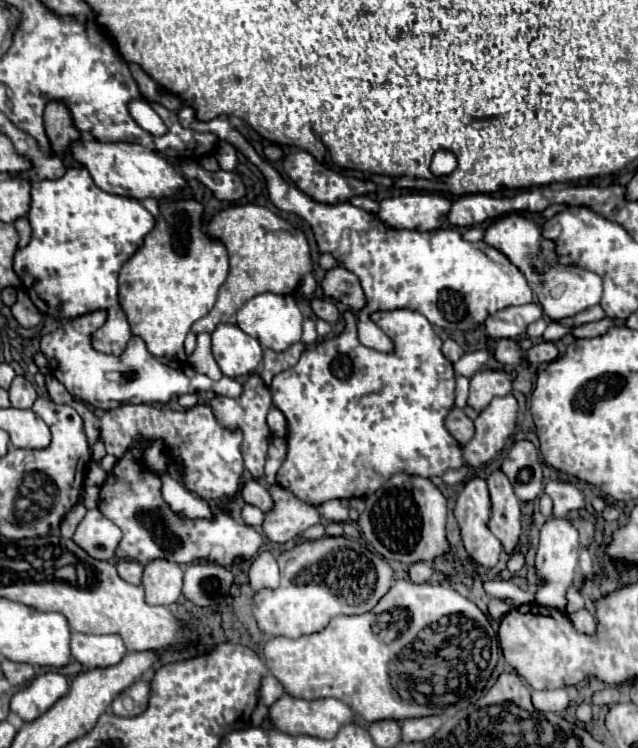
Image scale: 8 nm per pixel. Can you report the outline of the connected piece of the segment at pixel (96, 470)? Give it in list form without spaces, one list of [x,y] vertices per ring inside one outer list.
[[[92,460],[86,474],[86,486],[102,486],[102,482],[104,482],[104,470]]]

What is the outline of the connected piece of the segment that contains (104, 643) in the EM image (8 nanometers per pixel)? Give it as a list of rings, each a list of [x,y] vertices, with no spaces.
[[[72,632],[70,650],[72,656],[86,668],[118,664],[126,654],[126,646],[118,634],[94,636],[94,634]]]

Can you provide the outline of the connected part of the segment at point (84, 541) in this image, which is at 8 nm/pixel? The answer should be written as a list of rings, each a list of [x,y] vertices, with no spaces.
[[[92,508],[78,524],[78,530],[72,540],[86,554],[92,554],[92,558],[110,560],[114,558],[114,550],[120,538],[122,538],[120,528],[114,522],[110,522],[104,514],[100,514],[98,508]]]

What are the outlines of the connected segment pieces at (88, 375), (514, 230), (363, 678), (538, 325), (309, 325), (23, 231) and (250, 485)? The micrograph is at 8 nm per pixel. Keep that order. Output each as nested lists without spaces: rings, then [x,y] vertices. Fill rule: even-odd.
[[[92,312],[68,320],[54,332],[42,336],[42,354],[48,360],[48,368],[58,382],[80,402],[90,404],[98,410],[112,410],[124,402],[142,402],[142,404],[166,404],[172,396],[182,396],[188,392],[208,392],[214,390],[220,396],[238,398],[244,390],[242,382],[236,378],[222,376],[220,380],[210,380],[204,374],[198,374],[186,362],[168,362],[164,358],[154,358],[142,338],[132,336],[124,354],[102,354],[96,352],[90,344],[90,334],[100,328],[106,320],[104,312]]]
[[[504,214],[496,218],[484,230],[484,242],[490,248],[500,250],[526,278],[528,286],[538,298],[544,314],[550,320],[560,320],[566,316],[576,316],[578,312],[596,306],[602,298],[602,278],[590,270],[578,266],[556,266],[556,244],[550,238],[544,238],[542,226],[522,214]]]
[[[396,580],[388,594],[366,614],[336,616],[316,634],[300,638],[272,638],[264,646],[270,674],[278,678],[286,694],[304,700],[338,698],[366,722],[406,720],[424,716],[454,716],[482,696],[482,690],[498,660],[498,640],[486,614],[476,604],[440,584],[414,584]]]
[[[540,318],[540,320],[532,322],[532,324],[528,326],[528,330],[526,330],[526,336],[528,336],[528,338],[532,338],[532,340],[540,340],[542,332],[546,330],[546,326],[548,326],[548,322],[546,322],[544,318]]]
[[[304,320],[304,334],[302,334],[300,342],[310,346],[310,344],[316,342],[316,338],[318,338],[318,334],[316,334],[316,328],[314,328],[314,320]]]
[[[18,218],[14,222],[16,230],[18,230],[18,236],[20,236],[20,246],[26,246],[28,240],[30,240],[30,224],[28,224],[28,218]]]
[[[250,480],[250,482],[244,484],[244,488],[242,488],[242,498],[246,500],[246,504],[258,506],[262,512],[272,510],[272,506],[274,506],[268,488],[266,488],[262,482],[256,482],[256,480]]]

